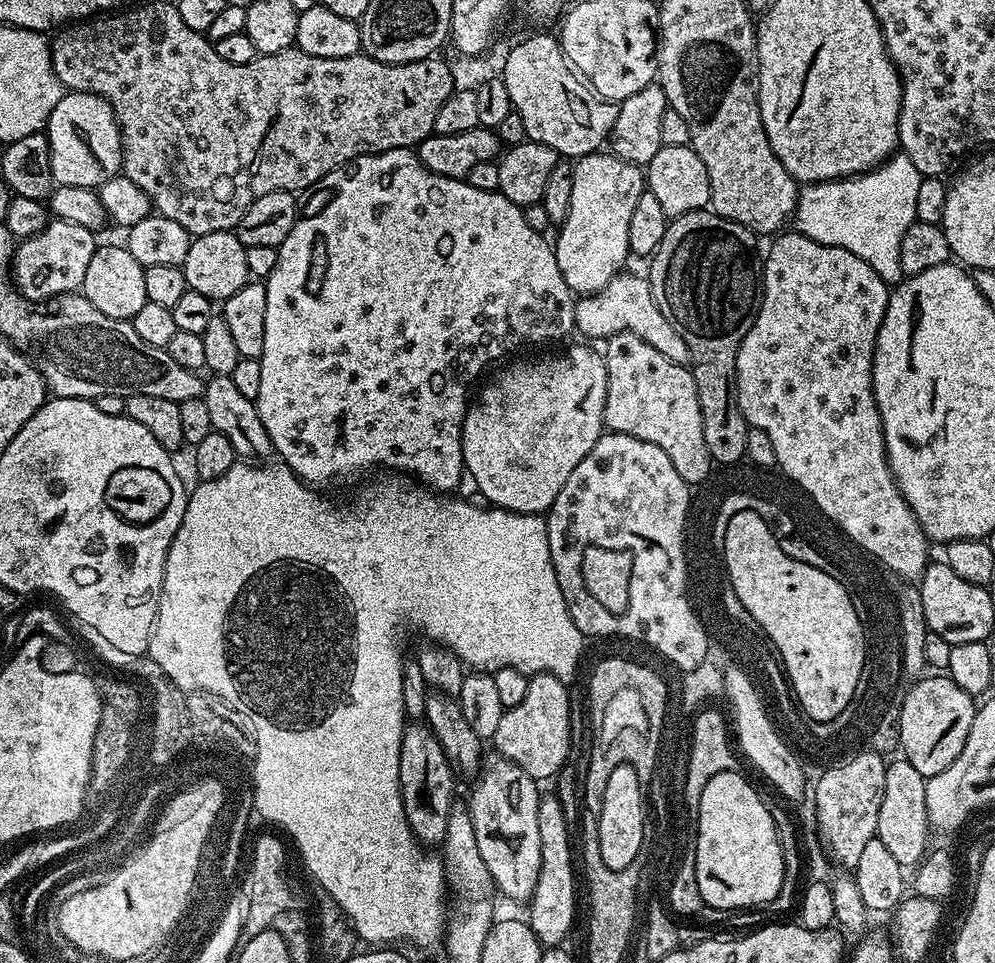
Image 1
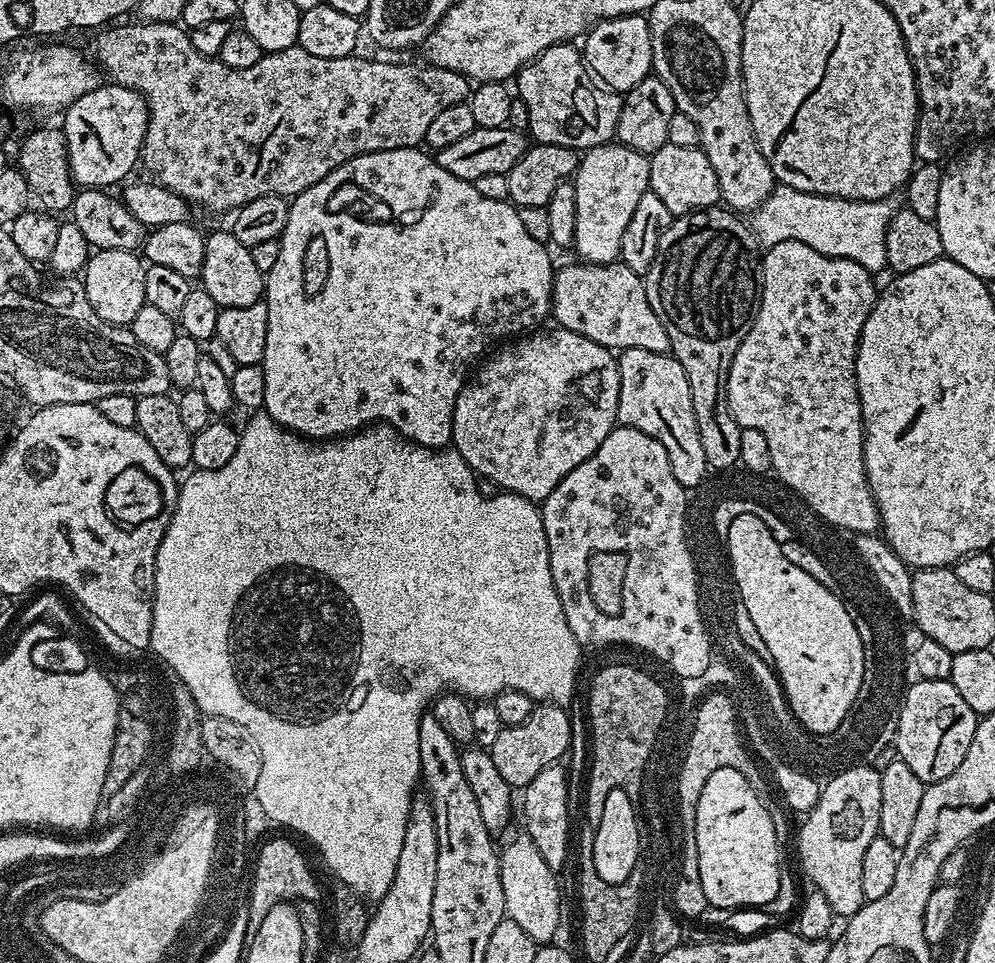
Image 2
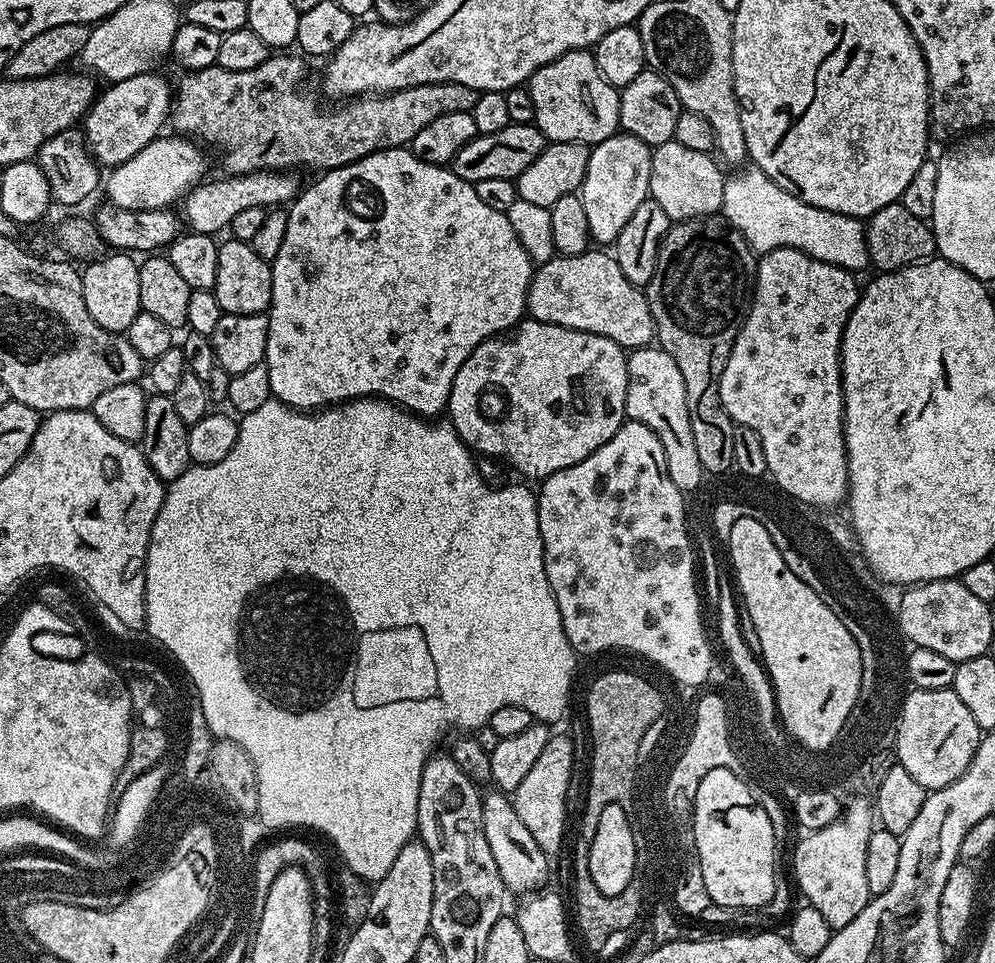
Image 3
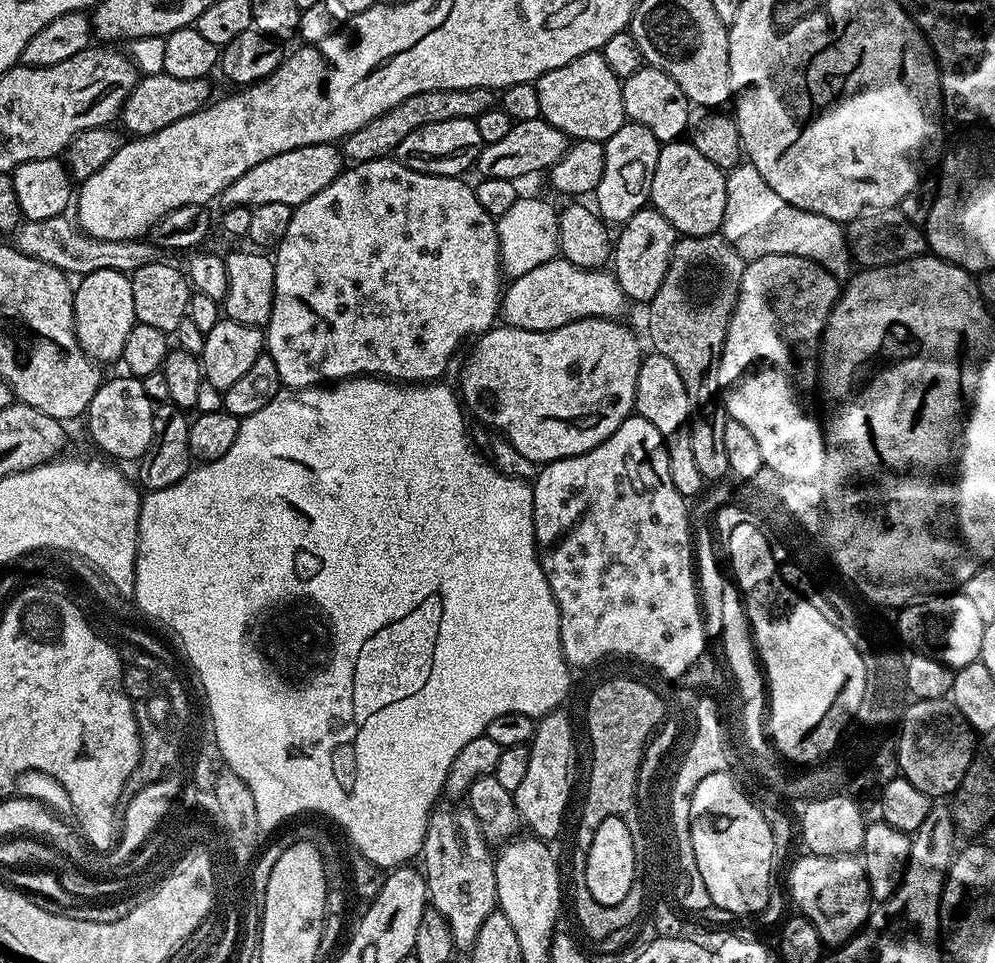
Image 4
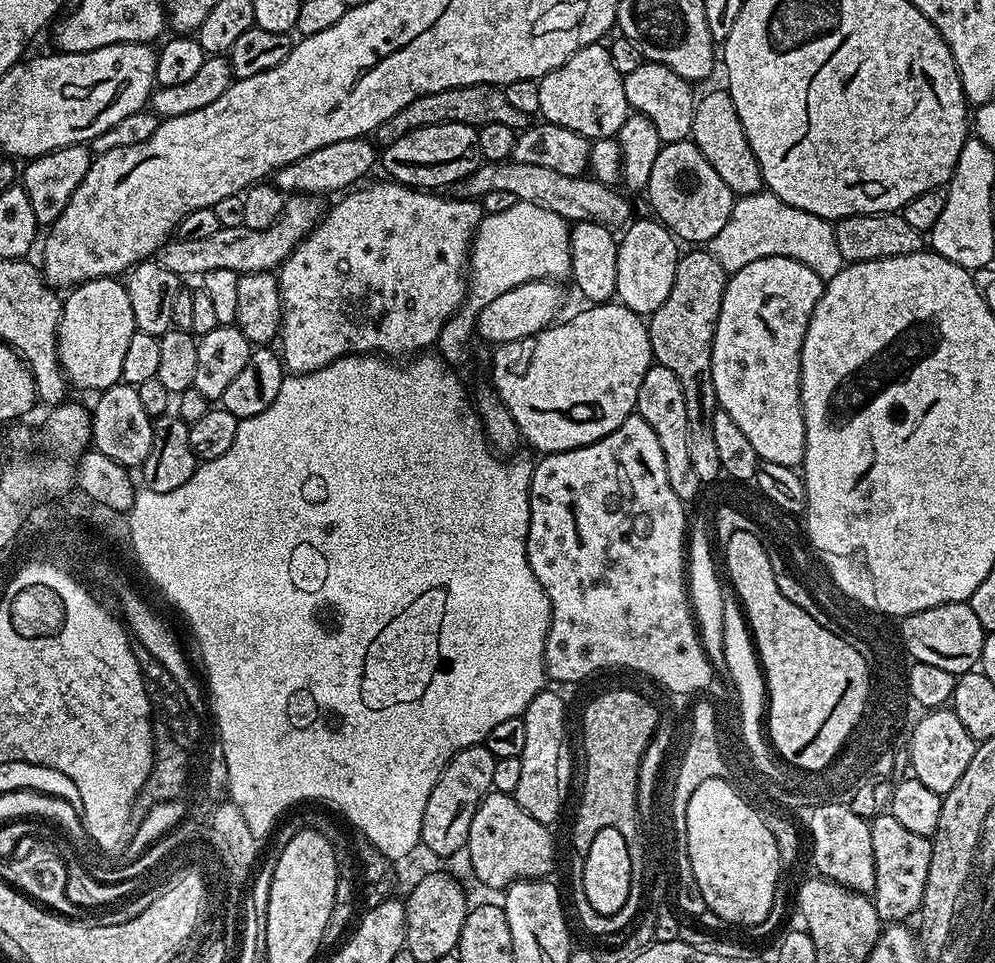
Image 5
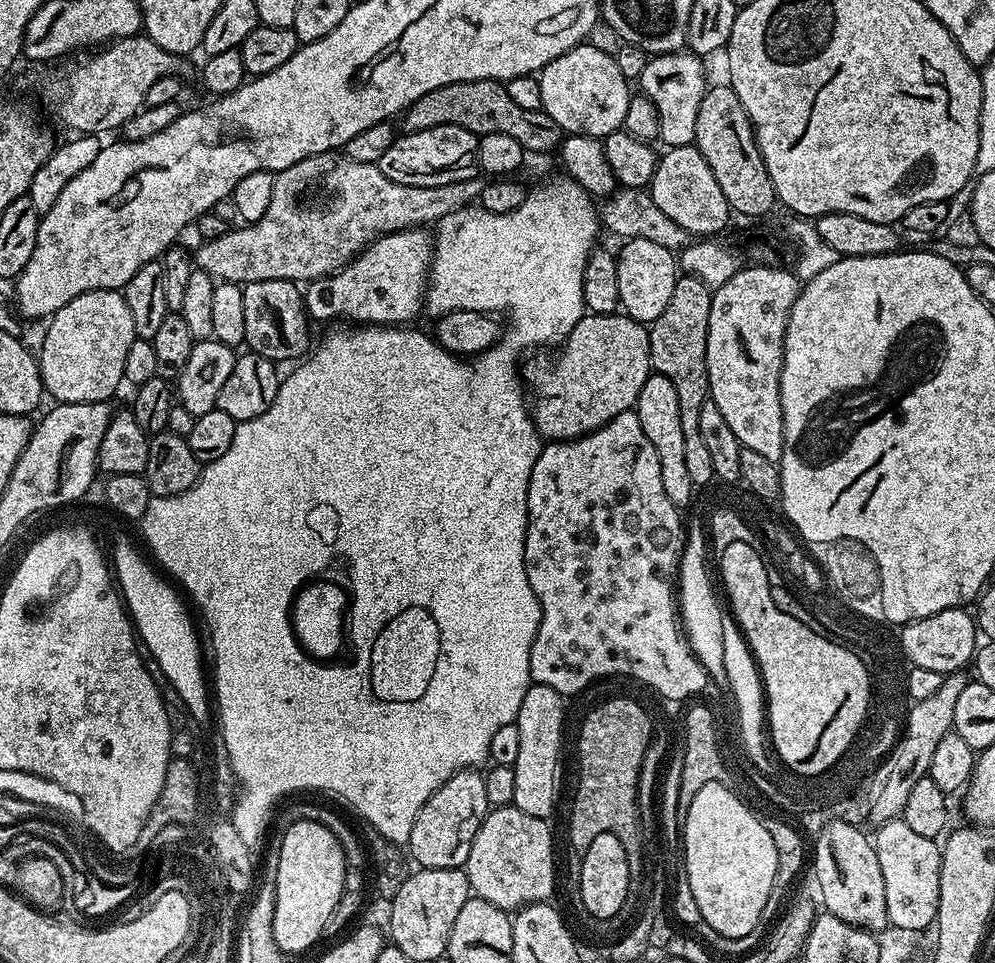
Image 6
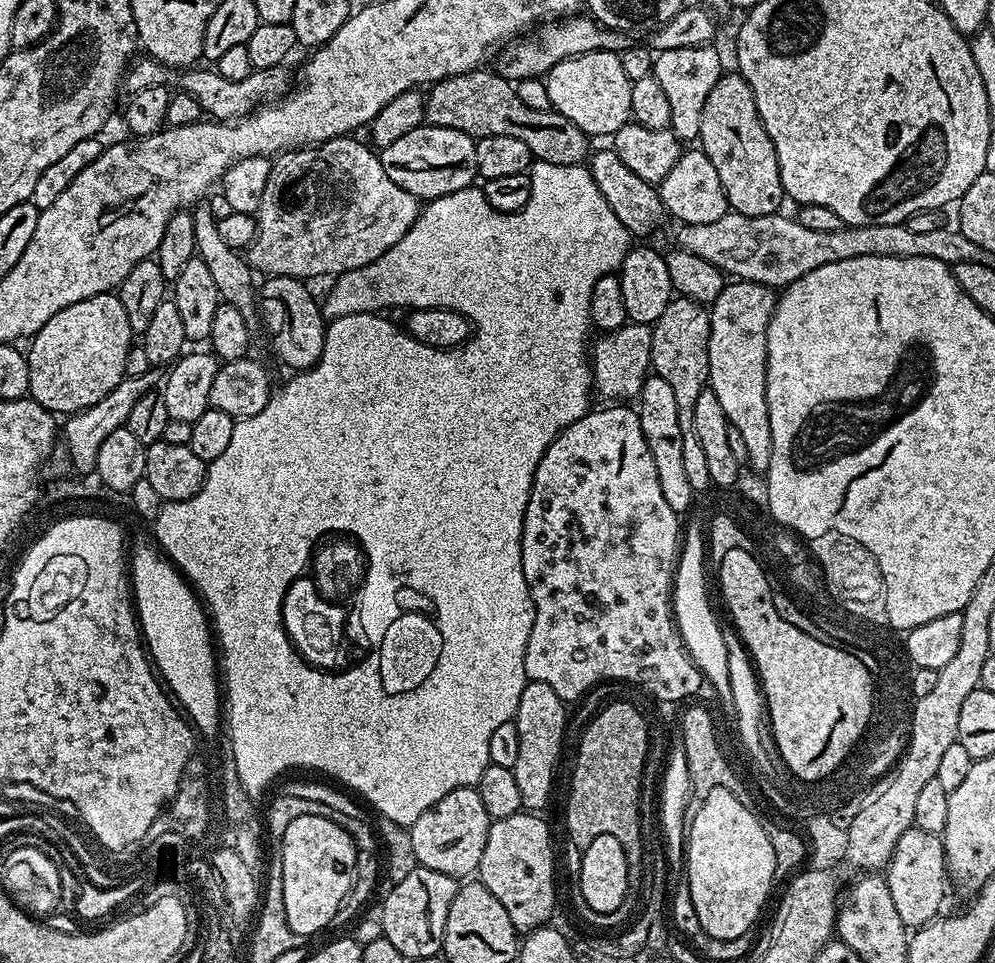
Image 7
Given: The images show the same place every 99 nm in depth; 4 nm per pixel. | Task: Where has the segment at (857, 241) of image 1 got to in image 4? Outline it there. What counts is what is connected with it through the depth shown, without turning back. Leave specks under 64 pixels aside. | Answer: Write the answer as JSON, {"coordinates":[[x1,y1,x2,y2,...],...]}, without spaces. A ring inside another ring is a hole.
{"coordinates":[[737,164,727,173,727,178,728,197,722,235,746,262,770,254,790,254,813,260,838,278,847,277,853,271,854,261,848,249,846,228,841,221,807,212,798,206,790,206,786,198,781,198,774,194,774,190,770,190,753,164]]}

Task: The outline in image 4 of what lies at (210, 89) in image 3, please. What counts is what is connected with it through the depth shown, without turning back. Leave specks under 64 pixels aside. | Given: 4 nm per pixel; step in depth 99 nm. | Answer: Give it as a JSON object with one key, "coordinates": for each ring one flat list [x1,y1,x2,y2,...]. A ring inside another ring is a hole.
{"coordinates":[[455,88,454,90,430,90,426,94,414,94,386,114,366,122,358,130,351,132,342,141,342,151,349,161,361,164,367,160,382,160,395,153,398,142,406,138,418,126,430,126,430,122,447,122,449,118,475,120,486,110,494,107,494,92,490,88]]}

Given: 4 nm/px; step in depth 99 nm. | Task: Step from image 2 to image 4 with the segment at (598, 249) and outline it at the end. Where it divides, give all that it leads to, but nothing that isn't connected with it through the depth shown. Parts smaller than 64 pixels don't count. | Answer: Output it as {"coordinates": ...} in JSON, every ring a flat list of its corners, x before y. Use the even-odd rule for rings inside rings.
{"coordinates":[[626,122,621,128,614,130,610,139,603,141,603,146,604,165,602,178,594,193,594,207,609,225,623,226,639,208,649,203,654,166,658,166,662,142,654,138,654,134,646,130,646,126]]}

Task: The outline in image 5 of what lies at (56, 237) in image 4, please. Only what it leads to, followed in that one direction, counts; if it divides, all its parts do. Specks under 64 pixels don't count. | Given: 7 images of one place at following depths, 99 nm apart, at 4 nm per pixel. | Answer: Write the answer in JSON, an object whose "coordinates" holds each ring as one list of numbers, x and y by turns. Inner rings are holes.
{"coordinates":[[292,194,285,199,284,209,274,222,274,226,266,230,250,230,249,228,220,228,218,234,211,238,190,238,181,240,173,238,163,244,155,254,155,261,166,270,170,270,181,278,196,276,203,278,210,270,234,270,237,274,246,272,272,272,279,269,292,251,312,233,320,223,322,215,321,201,315,196]]}

